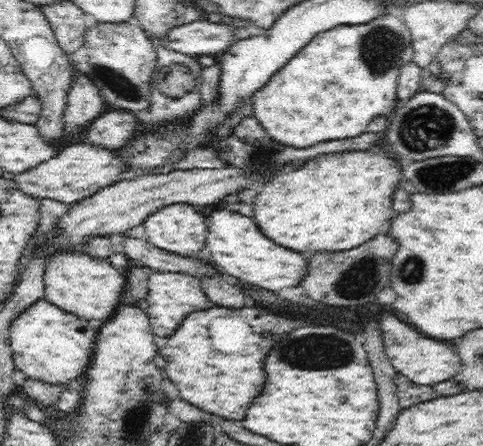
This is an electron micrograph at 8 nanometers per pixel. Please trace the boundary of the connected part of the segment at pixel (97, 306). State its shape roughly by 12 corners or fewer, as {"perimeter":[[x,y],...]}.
{"perimeter":[[58,251],[44,298],[105,322],[126,281],[108,259]]}

